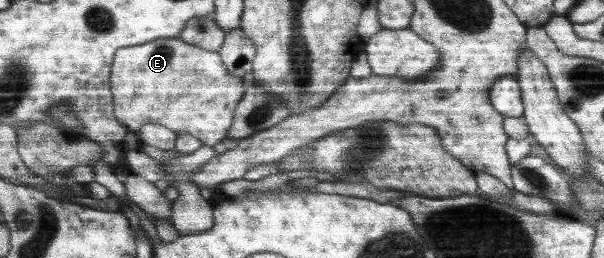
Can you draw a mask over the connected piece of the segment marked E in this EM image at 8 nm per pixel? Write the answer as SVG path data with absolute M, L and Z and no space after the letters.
M163 38L158 39L156 42L146 43L143 45L122 48L116 53L116 58L113 60L112 67L112 93L113 93L113 104L114 111L116 111L117 119L125 125L127 128L132 129L134 132L140 131L142 125L146 123L160 123L164 127L168 127L179 135L192 135L196 139L200 139L203 145L214 148L218 142L228 137L230 126L233 125L234 113L236 113L237 106L240 105L240 99L242 99L242 93L244 93L244 82L245 77L233 77L230 75L230 71L224 67L220 54L218 52L207 51L199 49L198 47L187 45L183 43L179 38Z

